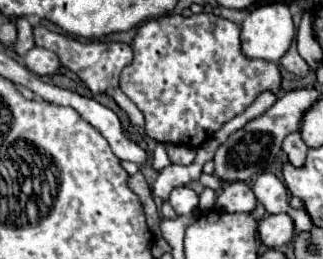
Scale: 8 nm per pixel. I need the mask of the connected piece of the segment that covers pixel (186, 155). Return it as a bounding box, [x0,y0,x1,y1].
[165,143,197,165]

